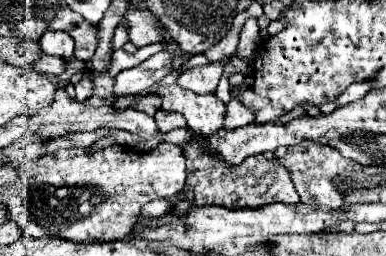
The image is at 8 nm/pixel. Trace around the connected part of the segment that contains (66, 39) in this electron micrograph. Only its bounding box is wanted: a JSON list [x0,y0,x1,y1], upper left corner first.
[38,32,74,60]

